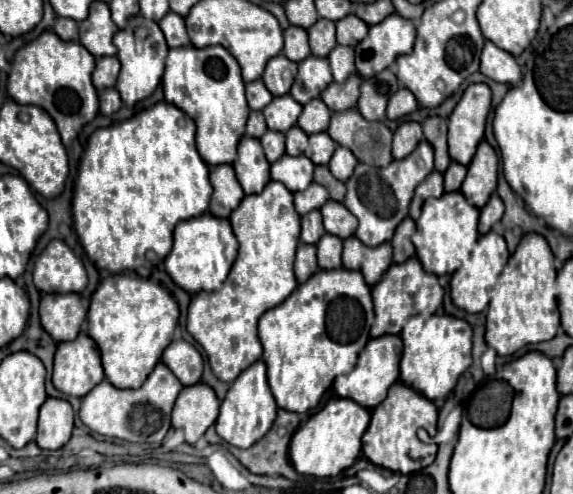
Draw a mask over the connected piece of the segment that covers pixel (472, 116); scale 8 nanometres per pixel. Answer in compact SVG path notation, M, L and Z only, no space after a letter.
M485 83L469 85L449 117L449 155L469 165L477 145L483 141L485 121L491 109L491 89Z

